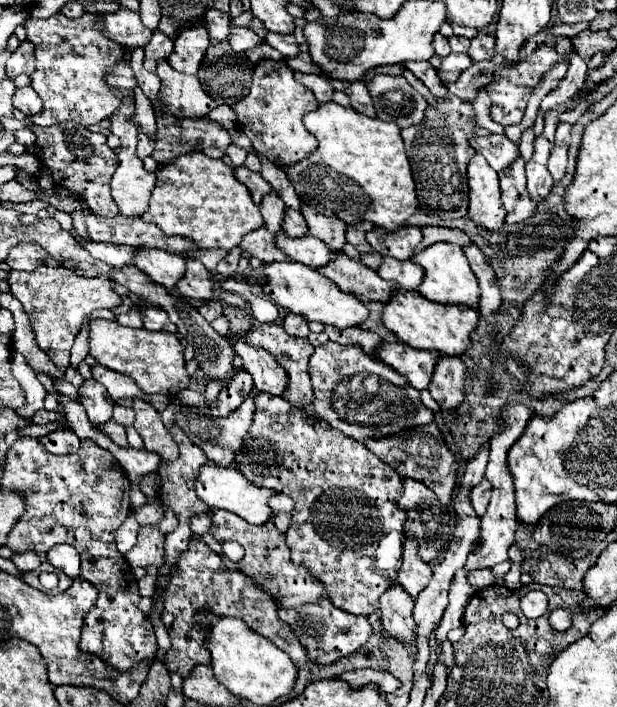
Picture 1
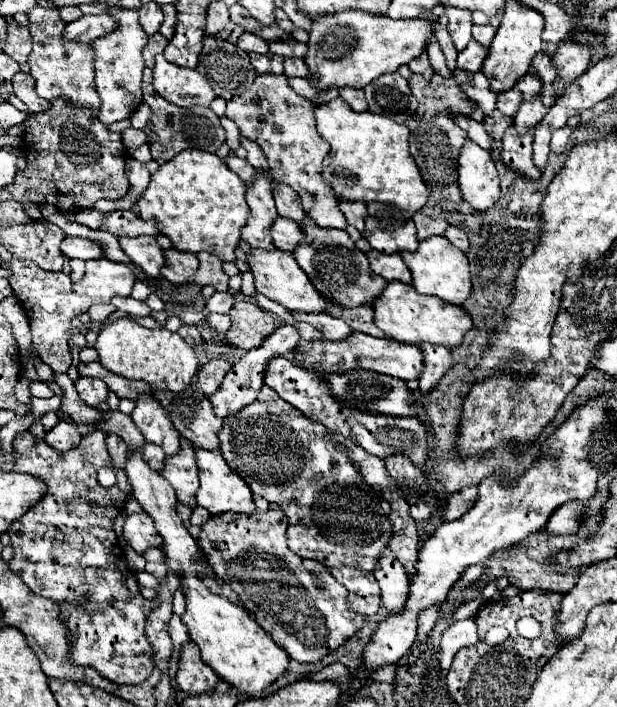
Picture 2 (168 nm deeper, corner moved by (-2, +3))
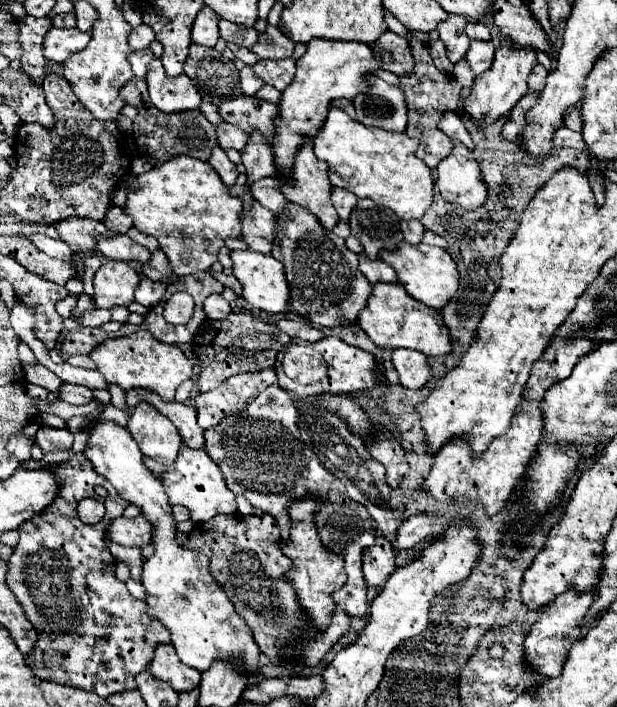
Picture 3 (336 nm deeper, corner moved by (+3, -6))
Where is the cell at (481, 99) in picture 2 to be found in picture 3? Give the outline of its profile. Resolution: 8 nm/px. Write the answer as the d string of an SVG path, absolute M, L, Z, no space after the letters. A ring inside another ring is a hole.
M459 60L459 62L455 64L453 76L455 76L455 80L457 80L457 84L459 84L461 88L471 88L471 86L473 86L473 78L475 78L475 76L471 74L471 70L469 70L469 66L467 66L465 60Z

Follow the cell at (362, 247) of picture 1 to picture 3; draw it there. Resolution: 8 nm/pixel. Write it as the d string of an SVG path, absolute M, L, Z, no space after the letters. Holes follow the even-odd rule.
M335 188L333 194L331 194L331 200L333 200L333 206L335 206L339 218L345 220L345 222L349 222L351 210L353 210L355 204L357 204L355 194L351 194L351 192L347 192L347 190L339 190L339 188Z

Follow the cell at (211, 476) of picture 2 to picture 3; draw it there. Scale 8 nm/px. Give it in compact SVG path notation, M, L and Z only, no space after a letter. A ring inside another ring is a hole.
M183 446L179 450L177 462L173 464L173 470L165 472L161 464L157 464L151 458L145 458L147 466L155 472L161 474L163 482L165 482L165 492L169 496L169 502L181 504L191 512L191 520L193 522L207 522L217 514L235 514L237 512L237 504L235 504L235 494L227 488L223 474L219 470L219 466L207 456L205 450L191 450L187 446Z

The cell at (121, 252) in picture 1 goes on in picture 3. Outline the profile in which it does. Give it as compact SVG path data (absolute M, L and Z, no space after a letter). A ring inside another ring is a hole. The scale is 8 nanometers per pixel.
M33 234L31 242L35 242L35 246L51 258L57 258L57 260L71 260L73 258L71 246L65 244L63 240L53 240L53 238L43 236L43 234Z

